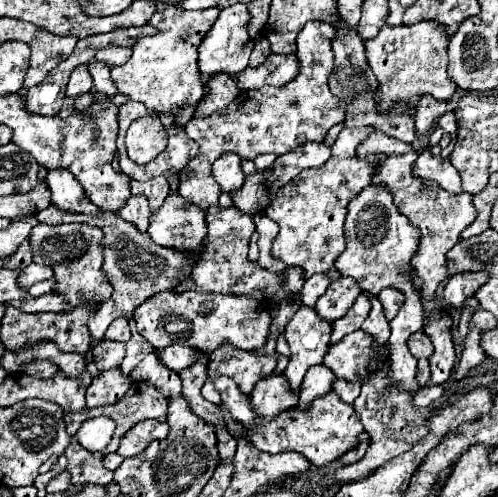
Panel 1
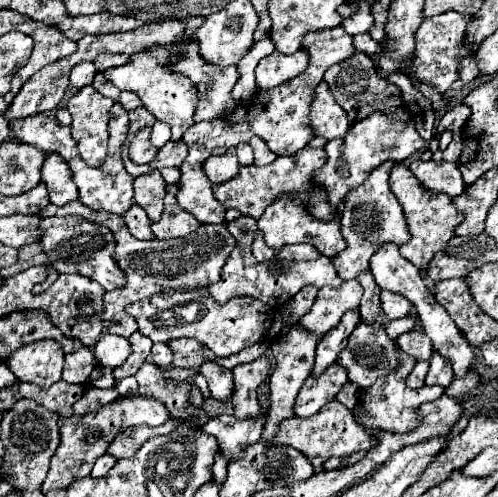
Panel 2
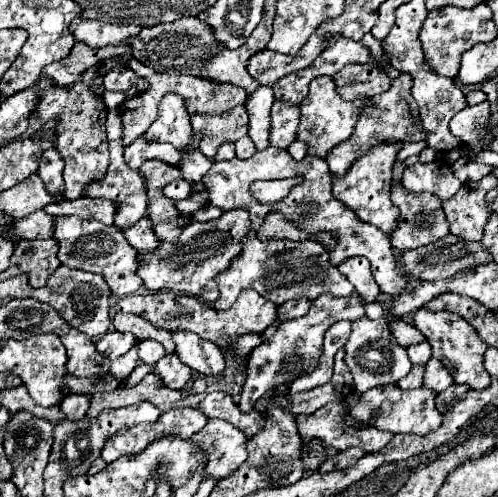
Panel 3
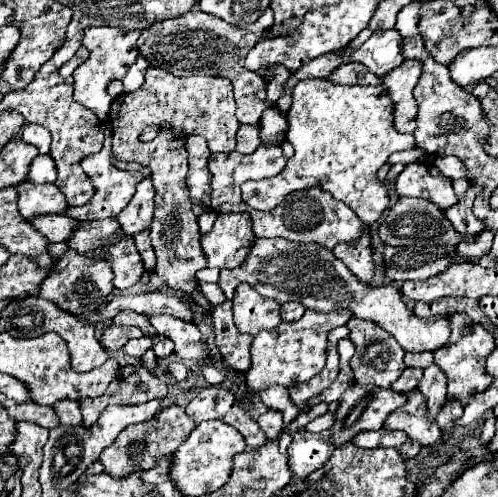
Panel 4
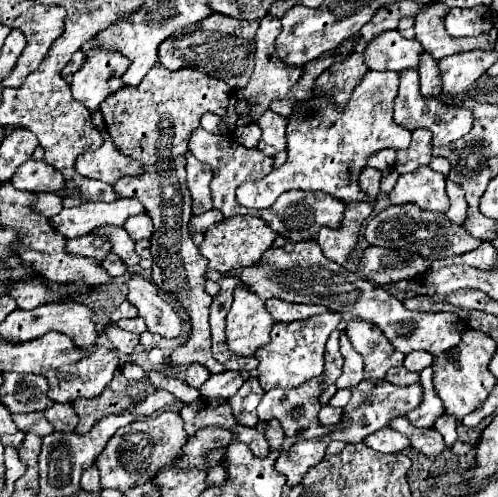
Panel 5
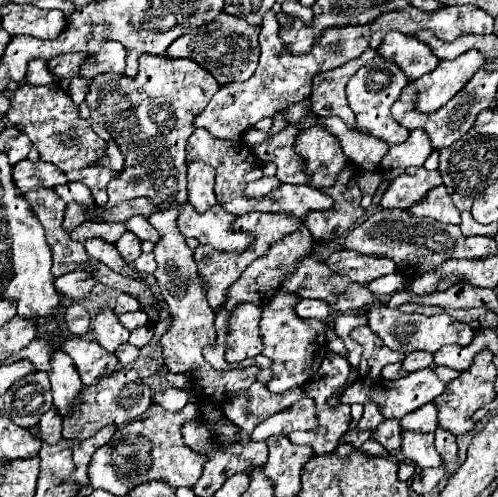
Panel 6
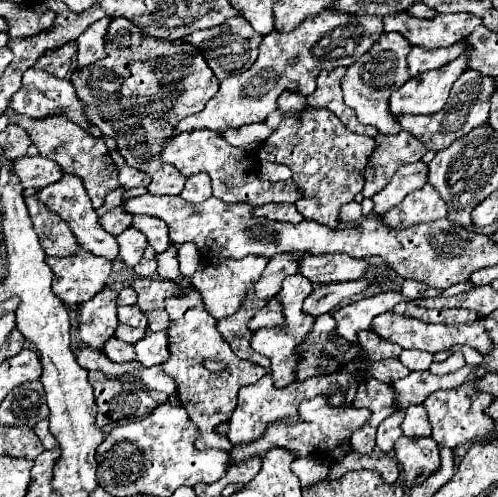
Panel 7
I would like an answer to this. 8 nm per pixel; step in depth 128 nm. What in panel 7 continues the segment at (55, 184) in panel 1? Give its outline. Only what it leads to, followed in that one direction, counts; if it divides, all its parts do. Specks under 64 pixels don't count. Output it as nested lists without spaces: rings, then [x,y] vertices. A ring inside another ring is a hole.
[[[24,156],[20,160],[14,160],[14,172],[22,182],[22,188],[34,188],[40,190],[48,184],[54,184],[62,176],[62,168],[42,156]]]

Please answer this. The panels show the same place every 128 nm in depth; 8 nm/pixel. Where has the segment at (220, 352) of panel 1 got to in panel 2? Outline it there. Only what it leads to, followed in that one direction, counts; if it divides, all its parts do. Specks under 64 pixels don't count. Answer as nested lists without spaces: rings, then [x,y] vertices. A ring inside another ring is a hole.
[[[260,356],[252,362],[240,364],[234,370],[234,394],[232,394],[232,406],[234,406],[234,416],[236,418],[246,418],[246,416],[258,416],[258,400],[256,400],[256,390],[266,378],[270,376],[270,358]]]

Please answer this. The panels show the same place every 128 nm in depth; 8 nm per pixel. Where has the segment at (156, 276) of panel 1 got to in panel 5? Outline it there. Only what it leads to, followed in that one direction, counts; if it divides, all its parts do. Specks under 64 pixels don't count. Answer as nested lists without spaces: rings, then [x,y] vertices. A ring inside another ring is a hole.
[[[102,132],[104,144],[94,150],[86,152],[76,160],[76,171],[87,178],[102,180],[108,184],[116,184],[124,176],[140,176],[144,166],[132,158],[120,154],[110,140],[110,134]],[[232,216],[208,228],[202,242],[202,254],[210,262],[208,268],[218,272],[230,272],[232,268],[256,264],[256,260],[260,260],[260,256],[264,254],[264,248],[268,248],[268,244],[272,244],[274,240],[276,234],[272,232],[272,228],[268,228],[268,224],[264,224],[264,220],[256,216]]]

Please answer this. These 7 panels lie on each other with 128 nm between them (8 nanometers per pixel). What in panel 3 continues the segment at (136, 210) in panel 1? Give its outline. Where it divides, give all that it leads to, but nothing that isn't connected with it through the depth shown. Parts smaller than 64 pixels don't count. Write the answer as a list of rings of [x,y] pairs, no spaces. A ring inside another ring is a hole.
[[[148,216],[128,228],[122,228],[122,232],[130,242],[130,246],[134,246],[138,252],[150,252],[158,244],[158,238],[152,228],[152,220],[148,220]]]

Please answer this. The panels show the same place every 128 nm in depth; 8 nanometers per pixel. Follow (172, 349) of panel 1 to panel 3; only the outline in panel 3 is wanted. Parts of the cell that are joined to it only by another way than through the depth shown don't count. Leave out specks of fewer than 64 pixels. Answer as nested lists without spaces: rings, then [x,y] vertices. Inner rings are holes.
[[[144,340],[144,342],[138,342],[138,356],[142,362],[146,364],[156,364],[162,356],[166,354],[164,346],[156,340]]]

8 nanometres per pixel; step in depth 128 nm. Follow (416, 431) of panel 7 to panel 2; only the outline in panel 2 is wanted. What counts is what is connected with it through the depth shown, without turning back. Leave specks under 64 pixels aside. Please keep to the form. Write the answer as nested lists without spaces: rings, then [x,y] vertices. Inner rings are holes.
[[[434,352],[432,360],[430,360],[430,370],[428,370],[428,376],[426,376],[426,384],[428,386],[436,384],[436,386],[442,386],[442,388],[448,388],[452,380],[454,380],[452,364],[444,356]]]

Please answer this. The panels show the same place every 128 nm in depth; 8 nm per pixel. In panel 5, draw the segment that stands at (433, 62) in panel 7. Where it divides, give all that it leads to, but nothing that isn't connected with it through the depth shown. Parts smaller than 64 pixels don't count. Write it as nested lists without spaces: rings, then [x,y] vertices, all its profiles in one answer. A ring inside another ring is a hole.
[[[388,30],[378,34],[372,42],[368,42],[364,50],[364,64],[370,70],[408,70],[418,68],[420,58],[420,42],[406,40],[398,34],[398,30]]]

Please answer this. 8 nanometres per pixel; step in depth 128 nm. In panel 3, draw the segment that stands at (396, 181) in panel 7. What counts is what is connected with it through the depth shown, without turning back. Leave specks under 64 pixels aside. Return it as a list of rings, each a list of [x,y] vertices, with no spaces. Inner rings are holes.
[[[434,160],[430,164],[416,162],[408,166],[404,170],[402,184],[410,192],[430,192],[440,200],[452,198],[462,186],[462,182],[454,176],[450,164],[444,160]]]

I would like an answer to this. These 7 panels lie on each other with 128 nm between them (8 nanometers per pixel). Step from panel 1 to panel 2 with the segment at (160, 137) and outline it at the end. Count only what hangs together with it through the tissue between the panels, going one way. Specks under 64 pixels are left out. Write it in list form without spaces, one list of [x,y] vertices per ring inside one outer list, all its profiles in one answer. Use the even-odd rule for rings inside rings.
[[[146,126],[130,142],[130,160],[132,162],[136,162],[136,164],[148,164],[148,162],[152,162],[156,158],[158,148],[150,144],[150,132],[152,132],[152,128]]]

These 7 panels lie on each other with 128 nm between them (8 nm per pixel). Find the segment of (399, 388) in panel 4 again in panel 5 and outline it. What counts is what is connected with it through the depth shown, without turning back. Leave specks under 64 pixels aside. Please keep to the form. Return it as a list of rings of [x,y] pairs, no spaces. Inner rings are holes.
[[[398,366],[398,368],[392,368],[392,372],[388,372],[386,380],[392,384],[398,384],[398,386],[400,384],[414,384],[414,382],[418,382],[418,374],[406,370],[404,366]]]

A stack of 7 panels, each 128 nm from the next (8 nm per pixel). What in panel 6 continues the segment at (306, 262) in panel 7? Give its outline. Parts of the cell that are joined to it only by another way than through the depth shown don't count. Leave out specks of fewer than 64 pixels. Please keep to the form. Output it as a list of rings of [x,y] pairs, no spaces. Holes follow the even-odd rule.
[[[338,250],[328,258],[326,264],[332,268],[332,272],[340,272],[342,276],[348,276],[352,282],[360,282],[360,284],[368,284],[380,276],[398,272],[394,260],[366,256],[354,250]]]

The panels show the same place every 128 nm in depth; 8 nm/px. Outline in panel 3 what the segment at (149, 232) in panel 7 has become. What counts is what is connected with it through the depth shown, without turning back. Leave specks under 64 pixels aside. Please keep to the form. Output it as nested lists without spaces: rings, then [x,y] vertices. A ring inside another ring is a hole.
[[[110,110],[108,112],[108,142],[110,142],[110,166],[108,172],[102,180],[94,180],[84,188],[84,196],[88,198],[106,198],[116,202],[116,214],[114,214],[114,224],[118,228],[136,224],[140,218],[146,216],[146,208],[148,208],[148,198],[144,196],[144,180],[140,176],[140,172],[130,170],[124,164],[124,144],[122,144],[122,118],[120,118],[120,110]]]

